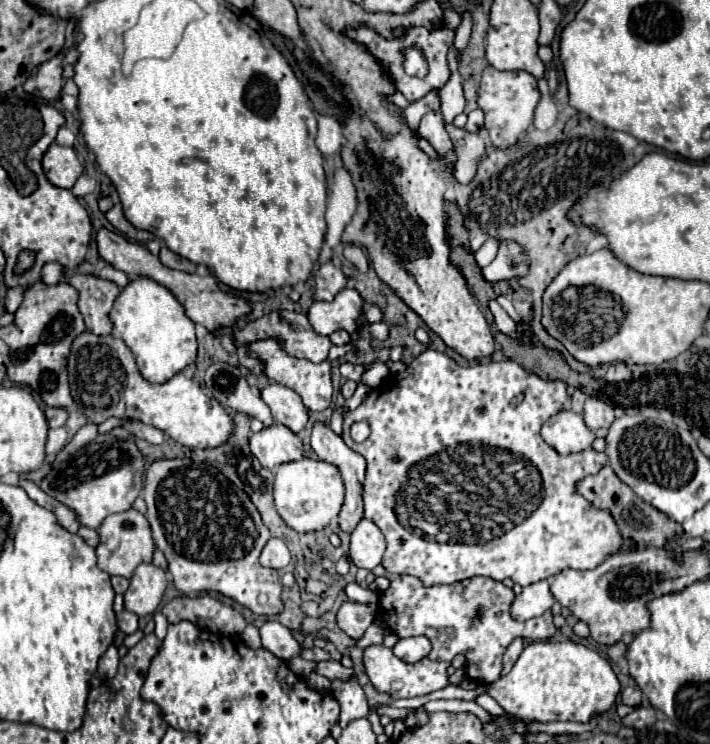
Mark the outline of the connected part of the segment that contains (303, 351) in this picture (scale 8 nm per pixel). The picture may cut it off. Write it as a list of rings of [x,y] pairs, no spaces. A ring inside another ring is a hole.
[[[275,310],[275,312],[269,312],[257,320],[251,320],[247,322],[245,326],[237,328],[231,336],[233,344],[235,344],[235,352],[237,352],[237,358],[239,358],[239,364],[245,366],[247,370],[251,370],[253,374],[263,374],[263,362],[259,358],[253,358],[249,354],[249,344],[257,342],[257,340],[265,340],[265,338],[275,338],[279,340],[281,348],[289,354],[289,356],[295,356],[295,358],[307,358],[311,362],[323,362],[327,360],[327,354],[329,354],[329,348],[331,348],[331,340],[329,336],[319,336],[313,332],[309,320],[305,314],[301,312],[289,312],[289,310]]]

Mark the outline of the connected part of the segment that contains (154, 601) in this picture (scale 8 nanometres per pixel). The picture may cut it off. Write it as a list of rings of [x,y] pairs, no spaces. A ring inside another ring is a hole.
[[[139,564],[125,592],[125,610],[147,616],[153,614],[167,588],[167,572],[155,564]]]

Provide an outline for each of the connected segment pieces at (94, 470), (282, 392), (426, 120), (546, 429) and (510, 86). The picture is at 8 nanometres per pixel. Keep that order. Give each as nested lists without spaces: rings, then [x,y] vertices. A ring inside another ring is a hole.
[[[135,438],[91,442],[77,450],[63,468],[51,470],[41,480],[41,490],[77,512],[79,522],[89,528],[99,528],[109,514],[125,512],[133,506],[143,488],[145,456],[135,444]]]
[[[271,382],[269,386],[265,386],[265,390],[261,392],[263,402],[269,406],[273,418],[285,426],[289,426],[295,434],[301,432],[307,426],[307,408],[301,402],[301,396],[297,392],[293,392],[291,388],[285,388],[281,384]]]
[[[429,112],[427,116],[423,116],[419,134],[427,136],[427,140],[431,140],[431,144],[435,144],[439,152],[447,152],[447,148],[451,148],[451,140],[447,140],[447,132],[443,132],[443,116],[439,112]]]
[[[561,410],[551,416],[541,428],[543,440],[559,454],[571,454],[591,448],[595,434],[585,426],[583,416],[571,410]]]
[[[493,66],[483,70],[481,86],[479,86],[479,108],[485,112],[485,126],[489,128],[489,142],[497,148],[507,148],[517,142],[519,134],[529,128],[533,122],[533,110],[539,102],[537,78],[529,72],[501,72]]]

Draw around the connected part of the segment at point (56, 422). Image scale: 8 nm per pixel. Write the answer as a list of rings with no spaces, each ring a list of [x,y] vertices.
[[[45,408],[45,418],[47,418],[49,428],[65,426],[65,422],[67,422],[67,410],[63,410],[63,408]]]

